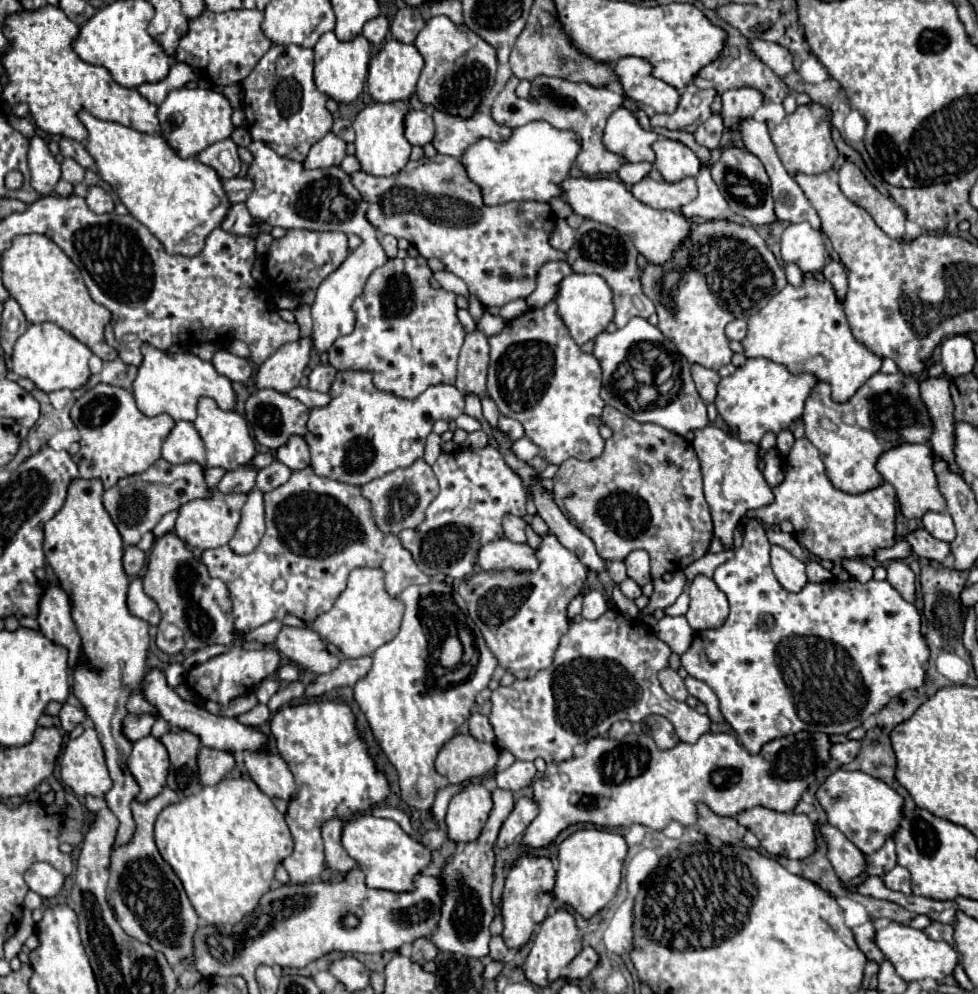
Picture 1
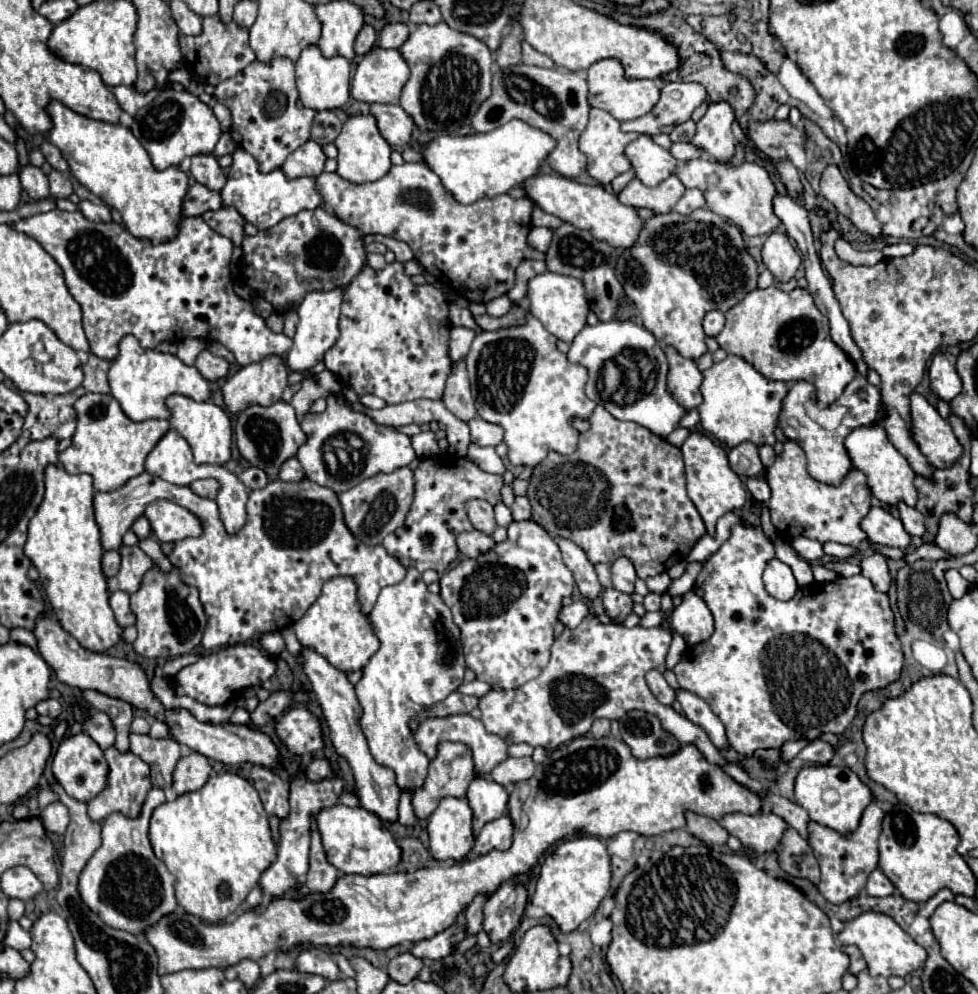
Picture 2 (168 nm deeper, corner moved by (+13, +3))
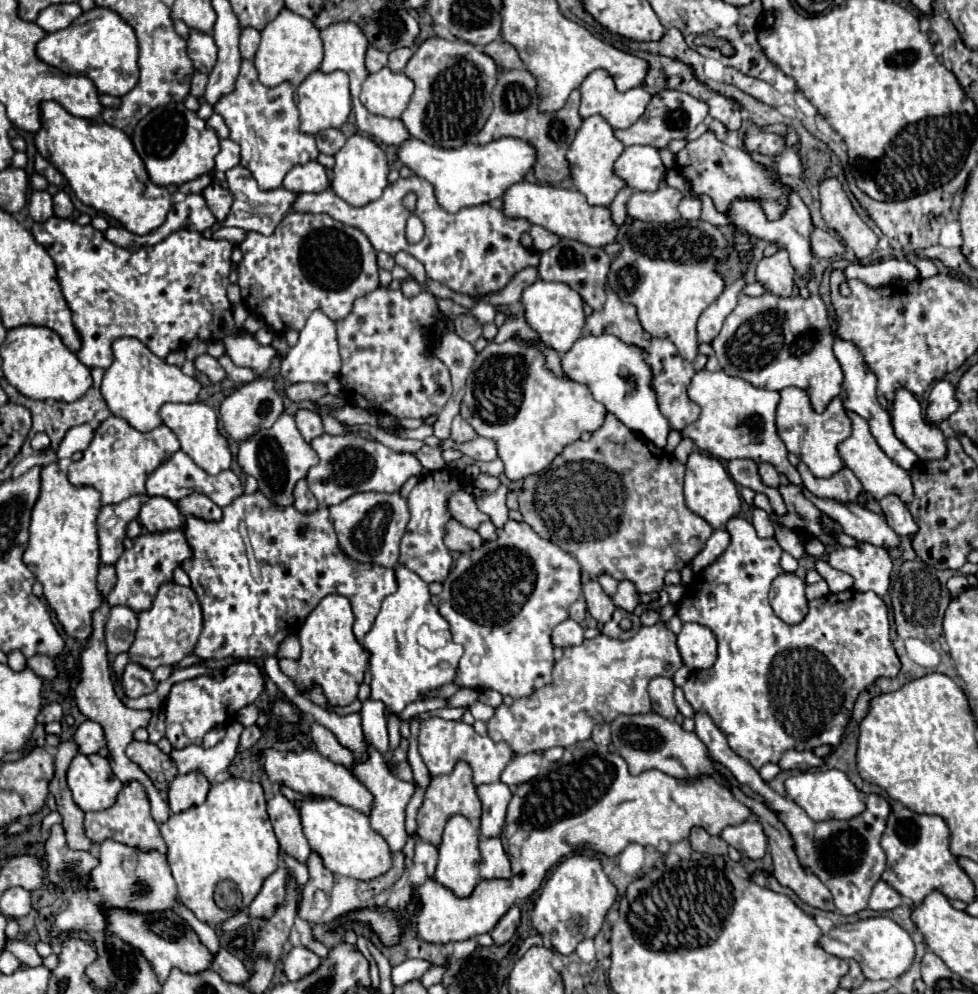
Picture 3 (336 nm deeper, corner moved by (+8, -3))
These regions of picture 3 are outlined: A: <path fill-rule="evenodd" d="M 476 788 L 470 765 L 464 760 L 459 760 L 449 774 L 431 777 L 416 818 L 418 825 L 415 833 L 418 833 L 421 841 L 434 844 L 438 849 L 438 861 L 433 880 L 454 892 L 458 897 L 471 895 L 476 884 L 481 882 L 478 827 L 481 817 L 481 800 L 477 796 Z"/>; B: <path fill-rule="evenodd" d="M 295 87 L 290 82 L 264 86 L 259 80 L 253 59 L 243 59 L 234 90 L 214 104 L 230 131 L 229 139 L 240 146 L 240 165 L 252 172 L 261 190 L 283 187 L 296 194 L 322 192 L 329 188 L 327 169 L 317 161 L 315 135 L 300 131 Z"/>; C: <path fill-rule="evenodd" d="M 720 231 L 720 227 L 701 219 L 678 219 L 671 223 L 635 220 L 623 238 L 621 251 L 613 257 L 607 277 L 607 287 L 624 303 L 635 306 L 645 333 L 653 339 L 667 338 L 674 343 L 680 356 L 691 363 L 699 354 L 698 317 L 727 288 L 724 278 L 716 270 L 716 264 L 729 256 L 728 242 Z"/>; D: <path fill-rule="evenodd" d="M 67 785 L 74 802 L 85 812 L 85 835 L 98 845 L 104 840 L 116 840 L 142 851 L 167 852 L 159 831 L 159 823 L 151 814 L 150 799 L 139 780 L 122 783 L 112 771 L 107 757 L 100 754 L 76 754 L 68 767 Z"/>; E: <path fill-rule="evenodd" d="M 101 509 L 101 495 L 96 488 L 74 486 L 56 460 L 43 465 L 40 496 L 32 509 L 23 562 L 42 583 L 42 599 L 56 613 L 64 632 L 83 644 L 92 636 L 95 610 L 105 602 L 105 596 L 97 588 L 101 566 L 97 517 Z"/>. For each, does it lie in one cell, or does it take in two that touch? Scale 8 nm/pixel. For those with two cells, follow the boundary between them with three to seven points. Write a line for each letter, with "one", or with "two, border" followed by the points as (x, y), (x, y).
A: two, border (477, 824), (459, 813), (454, 813), (443, 825), (438, 847)
B: two, border (316, 160), (311, 159), (303, 163), (297, 163), (283, 177), (282, 186)
C: one
D: two, border (123, 783), (110, 807), (85, 812)
E: one

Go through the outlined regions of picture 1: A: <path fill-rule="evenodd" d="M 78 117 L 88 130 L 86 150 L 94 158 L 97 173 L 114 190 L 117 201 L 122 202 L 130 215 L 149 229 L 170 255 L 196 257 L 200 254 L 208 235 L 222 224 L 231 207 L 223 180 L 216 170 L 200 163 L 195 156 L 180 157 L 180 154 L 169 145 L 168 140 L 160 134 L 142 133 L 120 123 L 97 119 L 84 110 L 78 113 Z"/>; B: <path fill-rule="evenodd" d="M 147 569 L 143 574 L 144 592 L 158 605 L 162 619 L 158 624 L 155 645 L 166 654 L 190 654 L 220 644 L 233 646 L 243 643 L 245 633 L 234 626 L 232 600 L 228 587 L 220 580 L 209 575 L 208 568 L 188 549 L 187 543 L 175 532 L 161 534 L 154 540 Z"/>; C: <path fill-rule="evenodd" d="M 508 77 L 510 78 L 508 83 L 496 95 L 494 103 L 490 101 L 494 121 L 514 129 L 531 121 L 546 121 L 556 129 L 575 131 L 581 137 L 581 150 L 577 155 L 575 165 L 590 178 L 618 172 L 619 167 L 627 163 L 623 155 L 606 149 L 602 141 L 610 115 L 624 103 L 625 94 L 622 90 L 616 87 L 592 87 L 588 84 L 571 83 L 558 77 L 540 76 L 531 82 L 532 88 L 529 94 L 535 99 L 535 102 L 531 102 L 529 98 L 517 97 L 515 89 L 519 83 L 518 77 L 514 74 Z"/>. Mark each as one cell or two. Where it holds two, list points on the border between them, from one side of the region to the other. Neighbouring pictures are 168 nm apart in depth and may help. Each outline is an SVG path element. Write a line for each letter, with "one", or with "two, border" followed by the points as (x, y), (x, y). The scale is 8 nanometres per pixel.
A: one
B: one
C: one

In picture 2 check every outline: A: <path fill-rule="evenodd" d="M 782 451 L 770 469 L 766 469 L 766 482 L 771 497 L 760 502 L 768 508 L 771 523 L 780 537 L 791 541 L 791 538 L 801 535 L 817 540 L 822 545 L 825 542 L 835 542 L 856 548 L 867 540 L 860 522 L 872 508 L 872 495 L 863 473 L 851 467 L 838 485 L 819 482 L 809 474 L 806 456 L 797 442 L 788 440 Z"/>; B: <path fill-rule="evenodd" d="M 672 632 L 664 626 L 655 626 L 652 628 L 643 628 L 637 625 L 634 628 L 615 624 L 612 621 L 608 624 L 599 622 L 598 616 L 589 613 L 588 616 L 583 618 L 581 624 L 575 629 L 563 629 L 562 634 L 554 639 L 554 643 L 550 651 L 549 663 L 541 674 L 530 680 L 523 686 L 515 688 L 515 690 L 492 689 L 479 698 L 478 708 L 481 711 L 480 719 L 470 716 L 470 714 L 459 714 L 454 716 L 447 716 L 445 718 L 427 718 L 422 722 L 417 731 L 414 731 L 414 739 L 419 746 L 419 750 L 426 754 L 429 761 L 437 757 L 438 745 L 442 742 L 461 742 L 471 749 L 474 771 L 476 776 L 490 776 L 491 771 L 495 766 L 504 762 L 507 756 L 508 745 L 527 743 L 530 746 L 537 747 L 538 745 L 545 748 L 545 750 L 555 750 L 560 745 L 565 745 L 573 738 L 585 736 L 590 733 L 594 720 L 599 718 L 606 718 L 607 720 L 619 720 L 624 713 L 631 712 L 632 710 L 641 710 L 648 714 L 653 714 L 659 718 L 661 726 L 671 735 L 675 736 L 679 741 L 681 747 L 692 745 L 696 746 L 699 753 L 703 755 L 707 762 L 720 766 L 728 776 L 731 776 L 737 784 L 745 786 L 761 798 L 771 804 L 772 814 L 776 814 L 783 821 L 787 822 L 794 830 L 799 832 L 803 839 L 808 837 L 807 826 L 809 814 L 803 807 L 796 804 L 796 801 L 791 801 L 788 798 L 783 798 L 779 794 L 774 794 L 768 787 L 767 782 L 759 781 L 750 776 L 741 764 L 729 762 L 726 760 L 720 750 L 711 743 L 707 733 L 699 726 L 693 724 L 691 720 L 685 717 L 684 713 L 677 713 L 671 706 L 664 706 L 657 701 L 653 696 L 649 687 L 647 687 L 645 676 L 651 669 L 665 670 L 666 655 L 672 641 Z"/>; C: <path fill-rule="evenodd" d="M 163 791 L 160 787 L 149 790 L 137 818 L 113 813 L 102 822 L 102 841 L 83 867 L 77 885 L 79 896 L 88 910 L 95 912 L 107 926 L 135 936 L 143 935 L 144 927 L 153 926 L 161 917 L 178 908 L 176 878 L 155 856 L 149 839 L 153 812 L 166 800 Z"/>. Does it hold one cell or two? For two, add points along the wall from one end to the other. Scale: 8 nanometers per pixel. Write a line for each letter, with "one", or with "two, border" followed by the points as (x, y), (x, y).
A: one
B: two, border (480, 718), (484, 727), (489, 732), (498, 735), (507, 745)
C: one

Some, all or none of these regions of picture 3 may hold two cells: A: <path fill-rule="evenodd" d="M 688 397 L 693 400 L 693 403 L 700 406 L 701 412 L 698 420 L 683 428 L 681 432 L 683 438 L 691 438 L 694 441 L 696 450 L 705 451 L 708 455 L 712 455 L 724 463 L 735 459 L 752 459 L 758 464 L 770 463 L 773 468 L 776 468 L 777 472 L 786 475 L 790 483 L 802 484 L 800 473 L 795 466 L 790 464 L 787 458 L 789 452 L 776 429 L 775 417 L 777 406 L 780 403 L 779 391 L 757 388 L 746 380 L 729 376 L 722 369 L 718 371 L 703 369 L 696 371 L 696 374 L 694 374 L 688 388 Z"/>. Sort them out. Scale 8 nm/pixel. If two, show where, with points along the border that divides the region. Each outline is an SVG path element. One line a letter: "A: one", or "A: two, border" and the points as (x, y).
A: one

